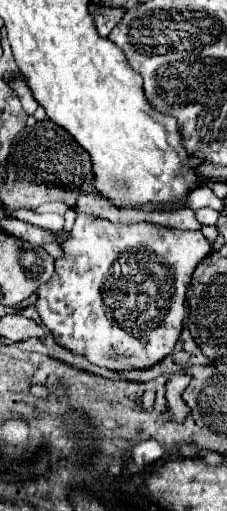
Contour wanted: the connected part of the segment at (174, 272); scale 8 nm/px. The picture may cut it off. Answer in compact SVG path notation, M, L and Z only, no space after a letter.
M78 215L70 237L62 243L64 257L56 261L56 273L38 287L36 309L54 339L72 353L86 355L94 365L108 369L144 369L172 353L186 315L186 287L194 267L210 253L202 231L182 231L156 223L110 223Z

